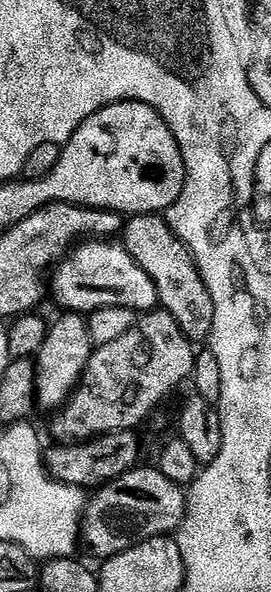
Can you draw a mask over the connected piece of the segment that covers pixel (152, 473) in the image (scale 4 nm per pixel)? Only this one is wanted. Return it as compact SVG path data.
M137 465L135 469L126 472L122 477L105 483L88 500L88 507L84 510L82 543L94 554L100 555L101 560L109 559L112 555L122 553L147 539L171 536L184 520L184 512L188 510L185 488L179 483L170 481L170 477L166 477L155 466L144 466Z

